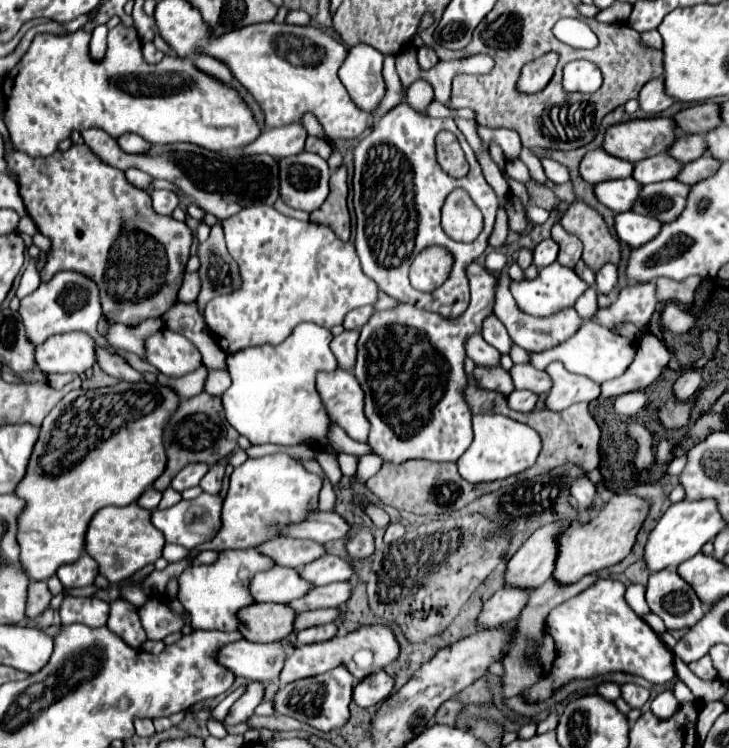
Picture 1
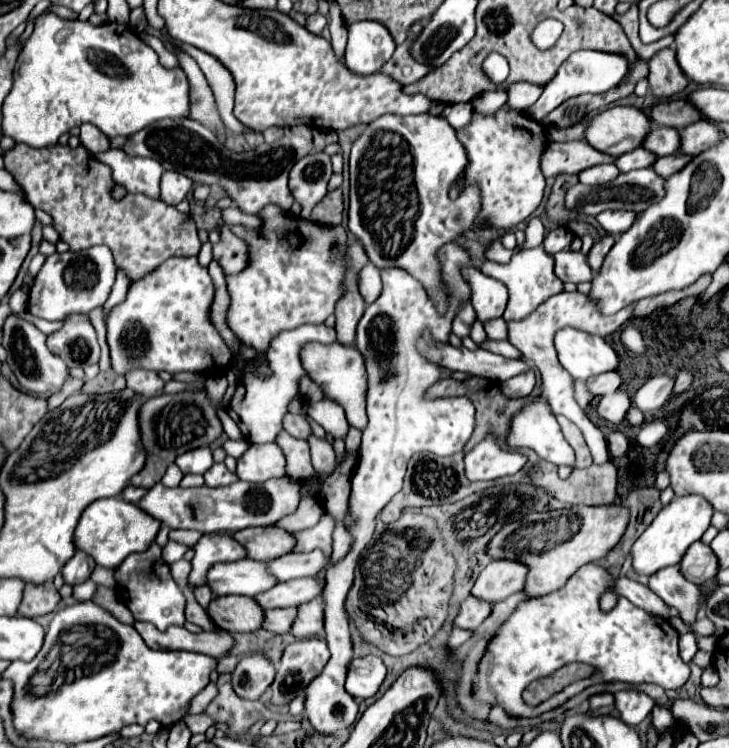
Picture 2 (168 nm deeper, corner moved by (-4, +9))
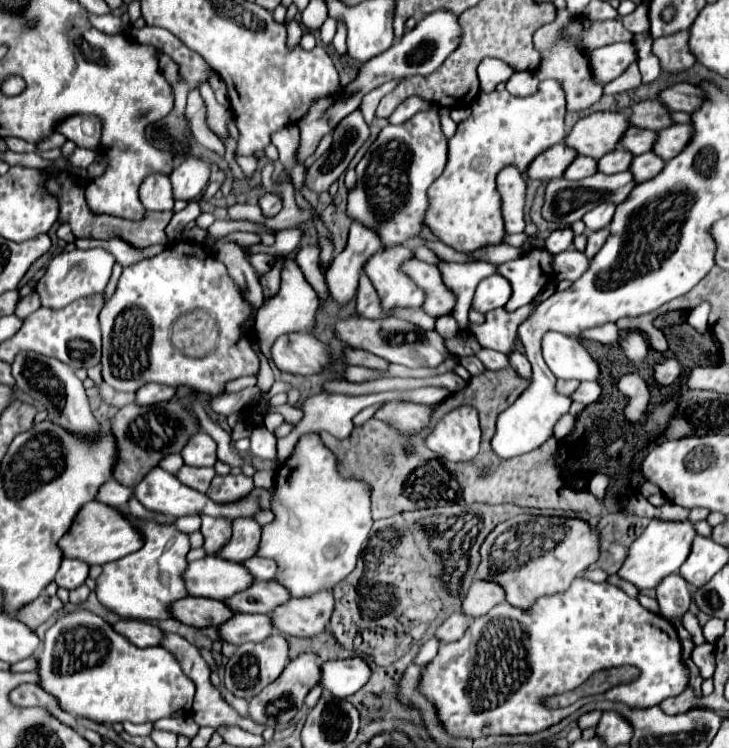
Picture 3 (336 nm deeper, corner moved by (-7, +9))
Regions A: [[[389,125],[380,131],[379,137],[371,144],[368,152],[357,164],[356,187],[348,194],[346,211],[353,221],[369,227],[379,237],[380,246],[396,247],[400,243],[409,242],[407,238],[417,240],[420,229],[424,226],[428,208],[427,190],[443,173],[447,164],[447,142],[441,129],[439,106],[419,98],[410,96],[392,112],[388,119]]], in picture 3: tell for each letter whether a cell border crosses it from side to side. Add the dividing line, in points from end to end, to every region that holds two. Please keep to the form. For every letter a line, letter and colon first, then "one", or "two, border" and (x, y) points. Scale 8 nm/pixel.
A: two, border (432, 106), (417, 111), (400, 123), (389, 123)

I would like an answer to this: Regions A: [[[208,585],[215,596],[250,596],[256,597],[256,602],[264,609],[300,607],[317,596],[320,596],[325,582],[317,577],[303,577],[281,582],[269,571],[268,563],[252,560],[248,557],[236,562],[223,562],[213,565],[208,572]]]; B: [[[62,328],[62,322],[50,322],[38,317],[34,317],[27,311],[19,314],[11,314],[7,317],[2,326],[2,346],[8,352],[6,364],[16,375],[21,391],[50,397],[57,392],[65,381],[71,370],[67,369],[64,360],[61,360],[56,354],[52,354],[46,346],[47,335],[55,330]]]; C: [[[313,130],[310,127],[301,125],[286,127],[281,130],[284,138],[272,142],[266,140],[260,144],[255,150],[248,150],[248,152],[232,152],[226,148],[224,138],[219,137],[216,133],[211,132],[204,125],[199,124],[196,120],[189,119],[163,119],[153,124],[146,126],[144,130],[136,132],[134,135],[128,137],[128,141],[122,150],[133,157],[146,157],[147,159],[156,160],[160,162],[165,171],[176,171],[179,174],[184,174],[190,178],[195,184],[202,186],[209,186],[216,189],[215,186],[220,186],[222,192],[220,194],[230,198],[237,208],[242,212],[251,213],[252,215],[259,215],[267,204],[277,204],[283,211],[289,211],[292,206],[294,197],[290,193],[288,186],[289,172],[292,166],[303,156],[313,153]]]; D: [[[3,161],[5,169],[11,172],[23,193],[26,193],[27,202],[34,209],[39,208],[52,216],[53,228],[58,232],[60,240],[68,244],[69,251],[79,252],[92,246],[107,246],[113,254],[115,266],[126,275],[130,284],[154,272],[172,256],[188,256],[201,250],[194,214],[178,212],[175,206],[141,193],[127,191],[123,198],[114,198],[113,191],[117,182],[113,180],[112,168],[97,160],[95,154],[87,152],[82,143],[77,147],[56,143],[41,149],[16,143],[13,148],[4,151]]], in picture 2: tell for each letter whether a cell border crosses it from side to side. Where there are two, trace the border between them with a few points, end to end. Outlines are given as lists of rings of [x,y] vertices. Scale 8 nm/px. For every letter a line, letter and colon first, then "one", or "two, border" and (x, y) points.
A: two, border (279, 583), (266, 589), (254, 596)
B: two, border (18, 314), (29, 319), (42, 332), (47, 334)
C: one
D: one

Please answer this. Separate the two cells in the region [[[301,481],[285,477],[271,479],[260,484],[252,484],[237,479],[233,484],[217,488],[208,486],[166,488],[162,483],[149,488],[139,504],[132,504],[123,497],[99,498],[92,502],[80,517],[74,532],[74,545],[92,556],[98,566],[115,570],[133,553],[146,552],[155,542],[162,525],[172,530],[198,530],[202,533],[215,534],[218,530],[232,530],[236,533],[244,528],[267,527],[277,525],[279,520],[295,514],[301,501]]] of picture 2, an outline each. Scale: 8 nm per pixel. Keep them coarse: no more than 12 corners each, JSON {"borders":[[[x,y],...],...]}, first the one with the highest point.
{"borders":[[[301,481],[148,489],[138,506],[172,530],[274,526]],[[123,497],[99,498],[74,545],[115,570],[163,523]]]}

